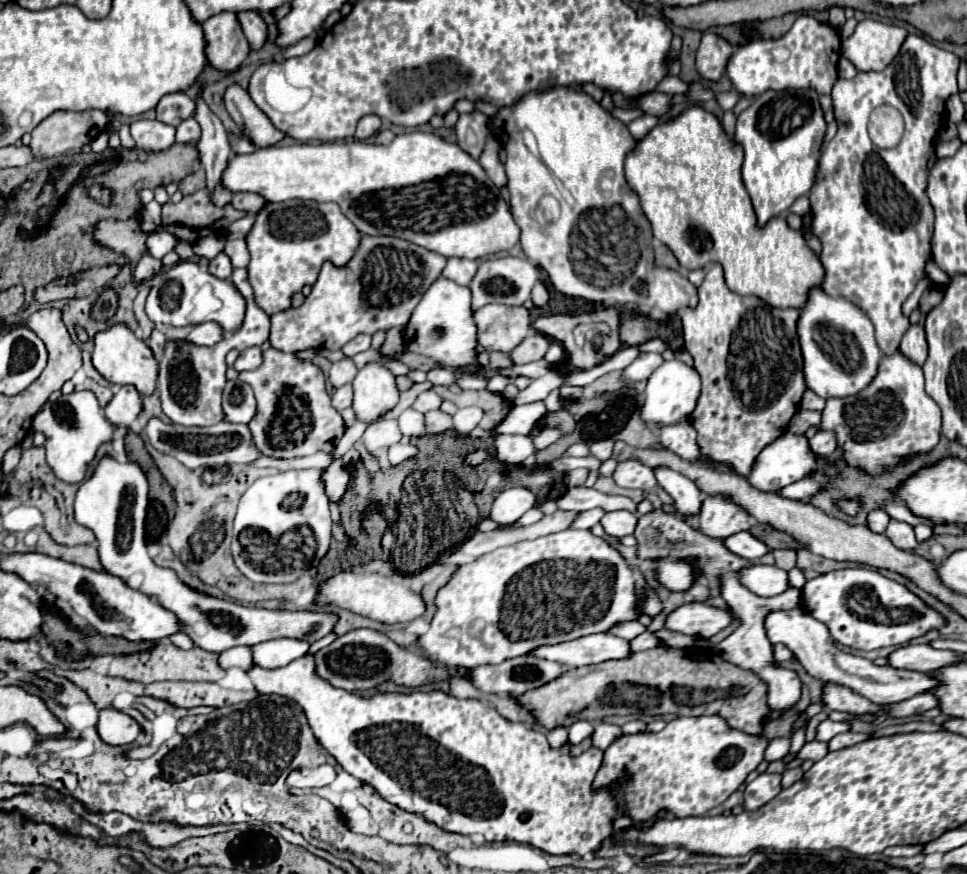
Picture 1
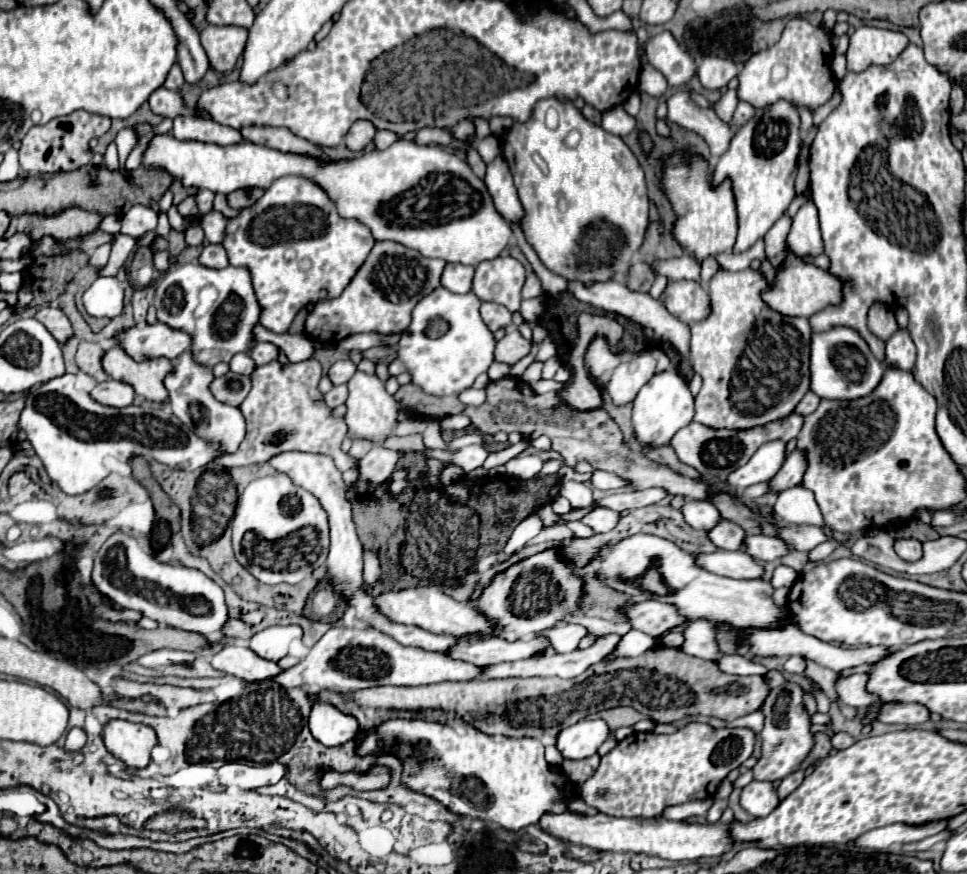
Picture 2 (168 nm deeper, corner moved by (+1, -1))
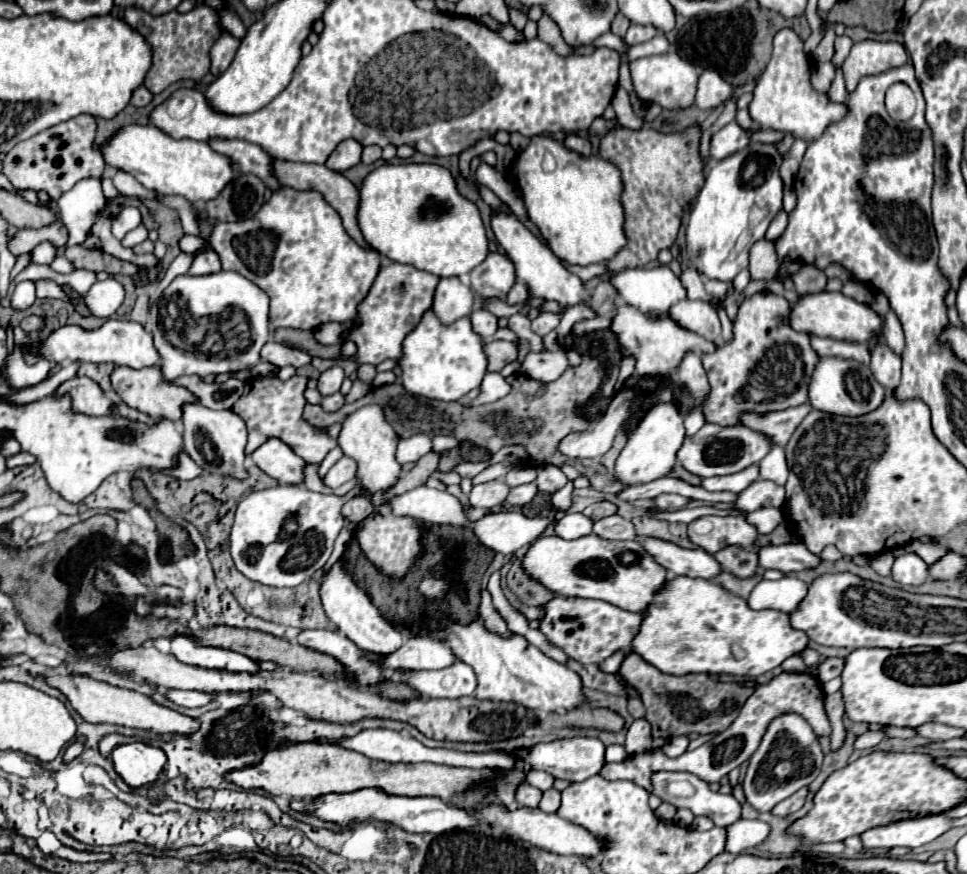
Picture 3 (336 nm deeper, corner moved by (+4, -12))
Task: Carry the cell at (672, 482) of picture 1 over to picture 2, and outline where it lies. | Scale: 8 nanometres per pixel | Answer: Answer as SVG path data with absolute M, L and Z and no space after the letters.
M688 500L684 506L682 506L682 514L684 514L684 520L696 528L696 530L712 530L720 520L720 512L714 504L710 502L704 502L704 500Z

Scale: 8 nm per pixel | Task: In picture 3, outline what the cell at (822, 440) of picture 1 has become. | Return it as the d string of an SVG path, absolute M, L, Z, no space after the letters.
M755 481L747 491L739 493L737 509L755 511L759 507L783 507L785 505L785 487L773 481Z

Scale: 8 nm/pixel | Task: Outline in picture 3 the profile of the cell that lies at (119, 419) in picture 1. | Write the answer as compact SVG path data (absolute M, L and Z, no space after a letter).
M87 377L69 379L55 393L57 395L69 393L73 399L73 407L79 413L85 413L85 415L113 415L115 413L115 401L109 399L101 391L101 387Z

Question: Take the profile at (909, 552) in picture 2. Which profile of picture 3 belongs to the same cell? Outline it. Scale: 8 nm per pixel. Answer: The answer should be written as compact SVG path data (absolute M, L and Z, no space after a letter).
M901 555L893 563L893 579L903 585L921 585L929 577L927 565L919 555Z

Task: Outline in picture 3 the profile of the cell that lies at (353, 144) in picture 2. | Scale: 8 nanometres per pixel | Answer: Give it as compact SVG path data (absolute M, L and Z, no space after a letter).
M345 139L343 143L339 143L339 147L331 153L331 159L327 159L327 167L333 171L347 171L351 167L355 167L357 163L361 163L361 153L363 153L363 145L355 139Z

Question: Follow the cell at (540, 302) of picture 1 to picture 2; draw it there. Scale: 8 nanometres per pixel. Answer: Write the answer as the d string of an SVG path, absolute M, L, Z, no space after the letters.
M528 274L526 276L526 282L524 282L524 288L522 288L522 296L524 298L536 298L542 294L542 288L540 288L540 280L536 274Z

